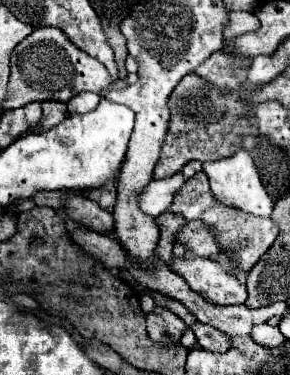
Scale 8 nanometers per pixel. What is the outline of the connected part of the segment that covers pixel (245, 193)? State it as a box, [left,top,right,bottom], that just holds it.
[204,150,274,216]

